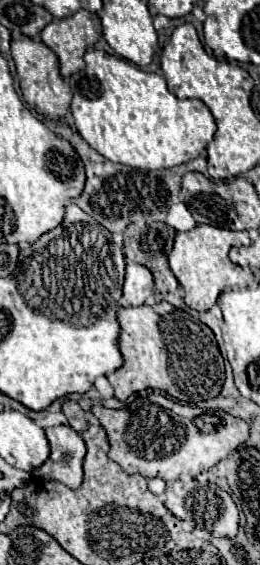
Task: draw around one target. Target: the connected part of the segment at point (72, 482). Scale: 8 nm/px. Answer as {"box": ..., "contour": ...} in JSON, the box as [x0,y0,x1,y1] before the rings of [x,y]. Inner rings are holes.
{"box":[33,425,87,489],"contour":[[[57,425],[47,427],[45,435],[49,439],[51,455],[39,469],[33,471],[33,475],[47,481],[59,481],[69,489],[79,489],[83,481],[83,459],[87,449],[81,433],[69,425]]]}

